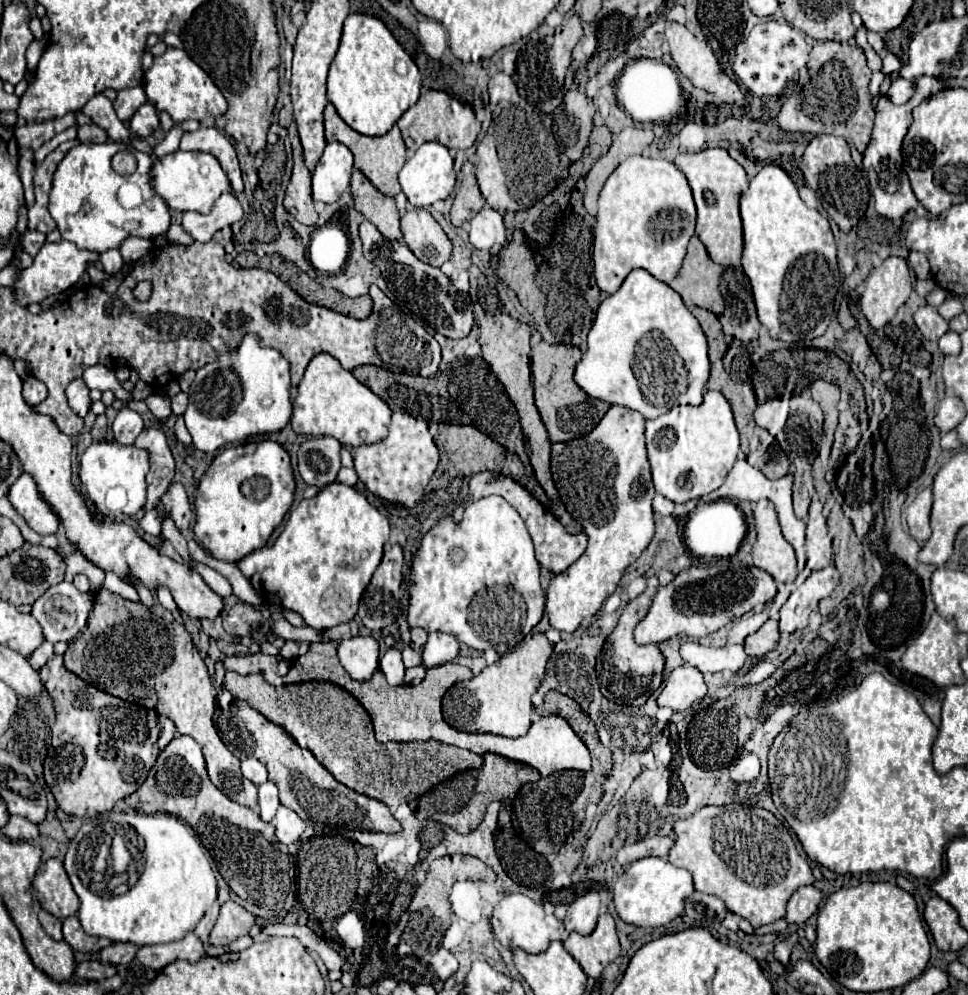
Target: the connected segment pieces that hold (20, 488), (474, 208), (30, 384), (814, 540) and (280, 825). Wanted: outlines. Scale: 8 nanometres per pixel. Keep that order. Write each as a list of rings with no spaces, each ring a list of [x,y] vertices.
[[[21,473],[17,481],[9,487],[7,497],[17,513],[27,521],[27,525],[39,535],[51,535],[59,527],[57,515],[49,509],[49,505],[41,499],[37,485],[33,483],[31,475]]]
[[[463,175],[463,181],[455,193],[453,207],[451,207],[451,223],[461,227],[467,225],[485,205],[485,199],[479,191],[479,185],[475,181],[475,175]]]
[[[29,377],[23,385],[23,395],[27,399],[27,403],[33,403],[33,405],[39,405],[41,401],[45,401],[47,397],[47,387],[43,381],[35,379],[35,377]]]
[[[815,495],[809,507],[809,519],[806,525],[806,565],[799,572],[794,583],[798,587],[813,571],[823,569],[833,563],[831,539],[827,535],[827,519],[823,515],[823,503]]]
[[[279,807],[275,819],[273,819],[273,825],[275,825],[275,835],[281,843],[285,845],[291,845],[291,843],[297,843],[301,833],[305,831],[305,823],[303,819],[289,807]]]

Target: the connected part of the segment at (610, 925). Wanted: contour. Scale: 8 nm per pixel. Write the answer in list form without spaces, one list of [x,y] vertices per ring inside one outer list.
[[[603,913],[599,917],[599,923],[591,935],[585,937],[579,933],[571,933],[563,945],[581,963],[587,977],[593,979],[599,979],[605,967],[621,953],[615,921],[609,913]]]

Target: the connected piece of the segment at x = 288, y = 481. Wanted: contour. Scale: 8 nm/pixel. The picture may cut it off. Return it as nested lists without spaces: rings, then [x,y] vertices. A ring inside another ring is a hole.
[[[275,441],[245,443],[223,449],[205,471],[197,495],[195,539],[221,561],[237,563],[251,551],[265,547],[295,499],[295,477],[289,453]]]

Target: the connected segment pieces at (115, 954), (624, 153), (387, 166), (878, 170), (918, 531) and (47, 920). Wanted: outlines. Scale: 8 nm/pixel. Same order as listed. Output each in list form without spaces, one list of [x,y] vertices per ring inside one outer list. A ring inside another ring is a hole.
[[[113,943],[109,947],[105,947],[99,955],[103,963],[111,963],[111,965],[129,965],[135,959],[137,953],[137,945],[133,943]]]
[[[625,127],[619,135],[615,135],[613,145],[609,151],[599,157],[599,161],[591,167],[591,171],[585,177],[587,191],[583,197],[585,209],[591,215],[597,215],[597,197],[603,189],[603,183],[607,177],[631,155],[641,155],[641,151],[653,141],[653,131],[647,129],[637,129],[637,127]]]
[[[329,103],[324,110],[324,132],[327,143],[332,141],[339,141],[339,143],[345,143],[353,155],[355,155],[355,167],[361,169],[365,173],[365,177],[383,193],[383,195],[389,195],[389,197],[395,197],[399,191],[401,191],[401,185],[399,185],[399,171],[405,163],[405,143],[401,139],[401,133],[399,133],[399,127],[395,125],[389,133],[385,135],[379,135],[379,137],[369,137],[369,135],[361,135],[357,131],[353,131],[335,111],[335,107]]]
[[[919,77],[917,85],[915,85],[915,95],[911,97],[905,105],[893,105],[885,95],[879,97],[877,103],[877,115],[875,115],[875,125],[873,125],[873,135],[871,141],[863,153],[863,169],[867,171],[867,179],[871,185],[871,193],[875,197],[875,209],[879,215],[887,217],[887,219],[901,219],[907,211],[917,207],[917,197],[909,185],[907,173],[903,169],[903,157],[901,157],[901,143],[903,137],[913,121],[911,111],[915,105],[919,105],[925,97],[939,92],[943,89],[943,85],[935,77]]]
[[[923,489],[907,509],[909,533],[915,541],[927,541],[931,537],[929,513],[931,513],[931,489]]]
[[[39,911],[39,921],[43,925],[43,929],[55,939],[55,941],[63,941],[63,933],[61,933],[61,919],[57,919],[55,915],[49,915],[47,911]]]

